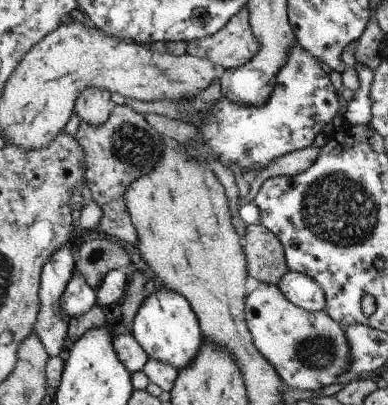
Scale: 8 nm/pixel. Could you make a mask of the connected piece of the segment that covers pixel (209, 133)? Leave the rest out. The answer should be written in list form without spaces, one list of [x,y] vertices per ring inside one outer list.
[[[294,41],[294,46],[289,50],[286,62],[277,72],[271,95],[263,105],[235,104],[225,96],[221,96],[211,109],[211,118],[204,125],[195,126],[201,139],[207,143],[212,155],[221,165],[227,161],[235,164],[241,171],[259,171],[265,168],[270,161],[280,155],[285,155],[295,149],[311,146],[315,136],[321,132],[323,125],[331,123],[331,119],[339,114],[338,94],[329,82],[329,76],[323,73],[319,62],[312,58],[299,44]]]

